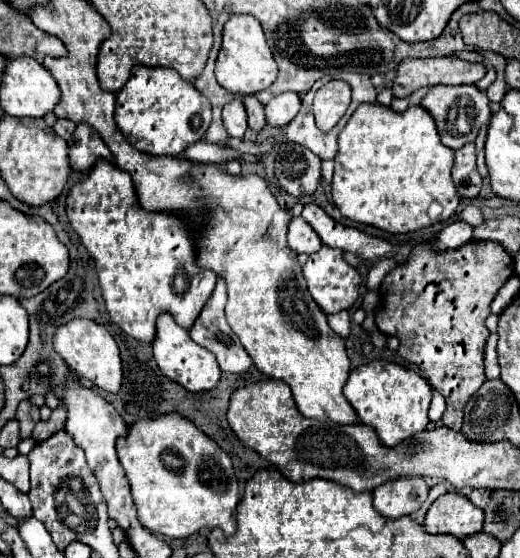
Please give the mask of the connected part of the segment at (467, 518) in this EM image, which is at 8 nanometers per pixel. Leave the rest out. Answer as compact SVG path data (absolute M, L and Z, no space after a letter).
M447 492L437 498L425 516L425 530L429 534L453 534L463 540L469 534L481 532L481 528L483 510L457 492Z

